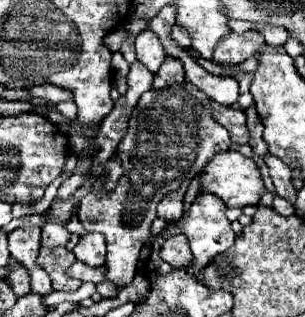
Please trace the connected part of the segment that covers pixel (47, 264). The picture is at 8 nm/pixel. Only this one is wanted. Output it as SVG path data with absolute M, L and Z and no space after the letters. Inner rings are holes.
M55 247L55 249L39 249L37 265L45 269L51 277L53 289L57 291L75 291L83 285L83 281L69 277L69 267L75 263L75 255L67 247Z

